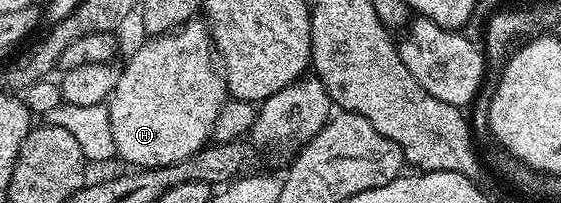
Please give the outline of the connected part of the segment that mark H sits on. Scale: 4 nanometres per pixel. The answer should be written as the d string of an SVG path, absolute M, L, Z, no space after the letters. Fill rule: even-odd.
M194 20L185 23L179 30L174 30L171 34L150 37L149 42L145 42L129 58L129 63L124 63L119 84L115 84L113 95L109 97L107 103L109 115L111 116L111 134L113 136L113 146L116 157L122 158L125 162L130 162L133 168L152 168L154 166L166 166L172 162L182 162L187 160L195 152L199 152L213 137L213 129L221 115L221 109L227 101L227 87L225 85L225 75L219 69L218 59L215 57L215 47L213 42L205 42L205 37L209 35L209 27L204 21Z

